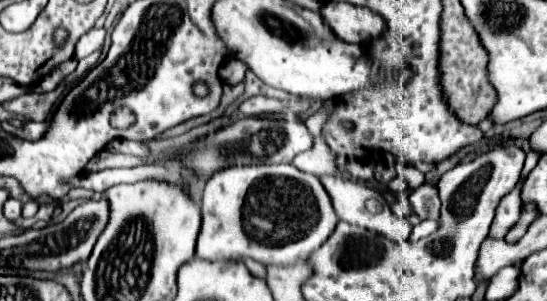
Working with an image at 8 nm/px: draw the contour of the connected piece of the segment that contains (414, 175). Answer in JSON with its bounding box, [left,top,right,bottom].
[400,166,424,188]

